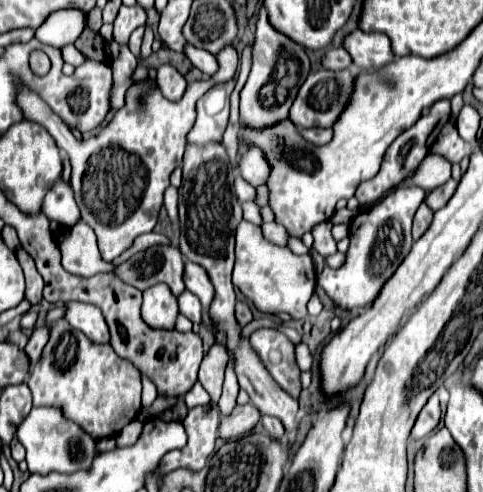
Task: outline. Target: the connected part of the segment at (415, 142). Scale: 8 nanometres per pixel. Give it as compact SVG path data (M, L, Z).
M439 100L439 102L435 102L435 104L431 106L429 114L421 116L411 128L407 128L403 134L399 134L399 136L395 138L395 142L387 148L379 174L377 174L375 178L371 178L369 182L359 184L359 188L357 188L357 192L355 192L357 200L359 200L361 204L367 204L367 202L371 202L371 200L377 200L387 188L395 186L397 182L401 182L401 178L405 178L411 170L415 170L415 168L421 164L421 160L429 154L431 144L435 142L437 134L441 132L441 128L443 128L445 122L449 120L449 112L451 112L449 100Z

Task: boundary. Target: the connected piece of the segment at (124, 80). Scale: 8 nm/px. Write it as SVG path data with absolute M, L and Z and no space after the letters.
M127 44L119 46L119 56L111 62L111 70L113 70L113 90L111 90L111 96L109 96L111 110L123 108L125 92L133 84L131 74L135 70L135 66L137 66L137 58L131 54Z

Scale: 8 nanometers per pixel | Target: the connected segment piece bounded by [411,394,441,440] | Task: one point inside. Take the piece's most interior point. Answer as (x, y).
(428, 418)

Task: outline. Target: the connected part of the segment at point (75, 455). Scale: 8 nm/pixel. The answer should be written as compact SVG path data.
M33 408L31 414L19 424L17 428L17 440L27 450L27 466L29 472L47 474L47 472L75 472L75 470L87 470L91 466L91 460L97 454L95 440L85 434L75 422L69 422L63 418L59 408Z

